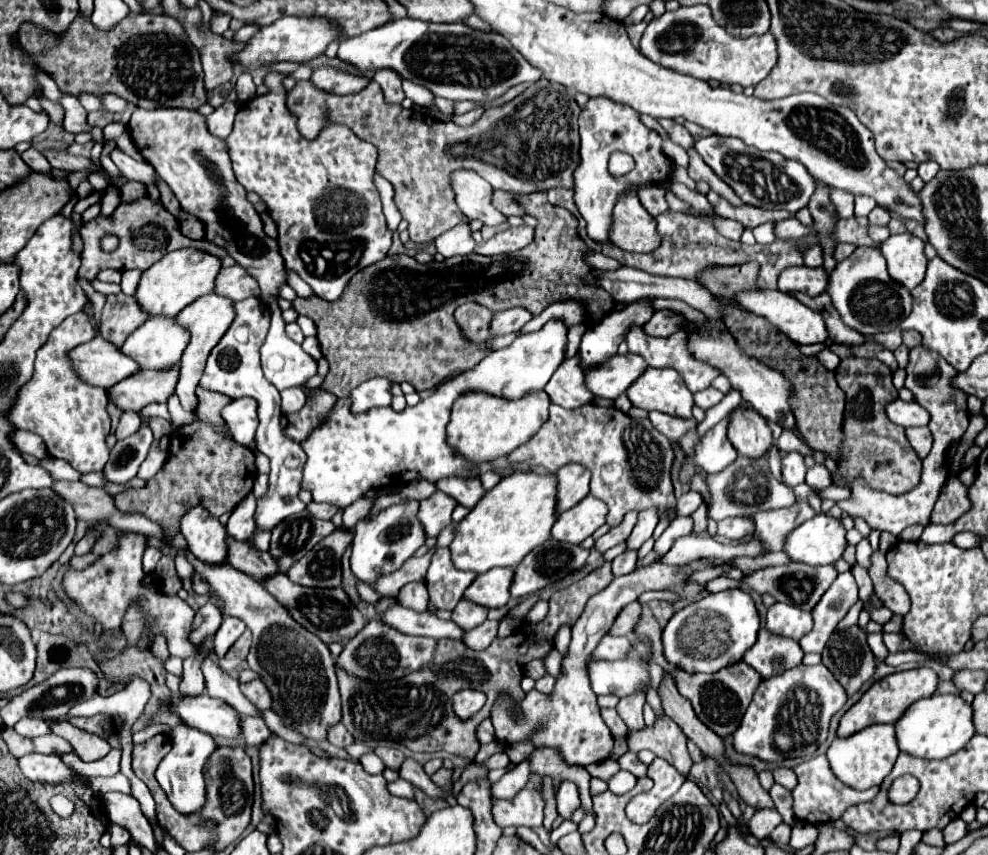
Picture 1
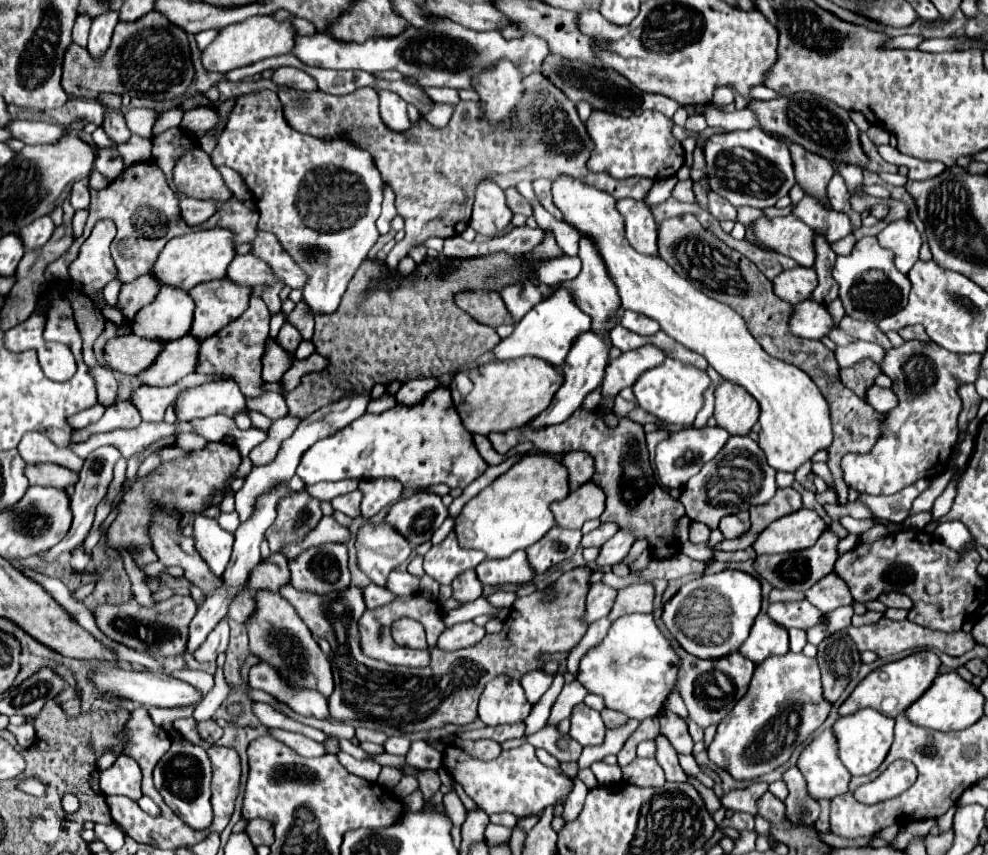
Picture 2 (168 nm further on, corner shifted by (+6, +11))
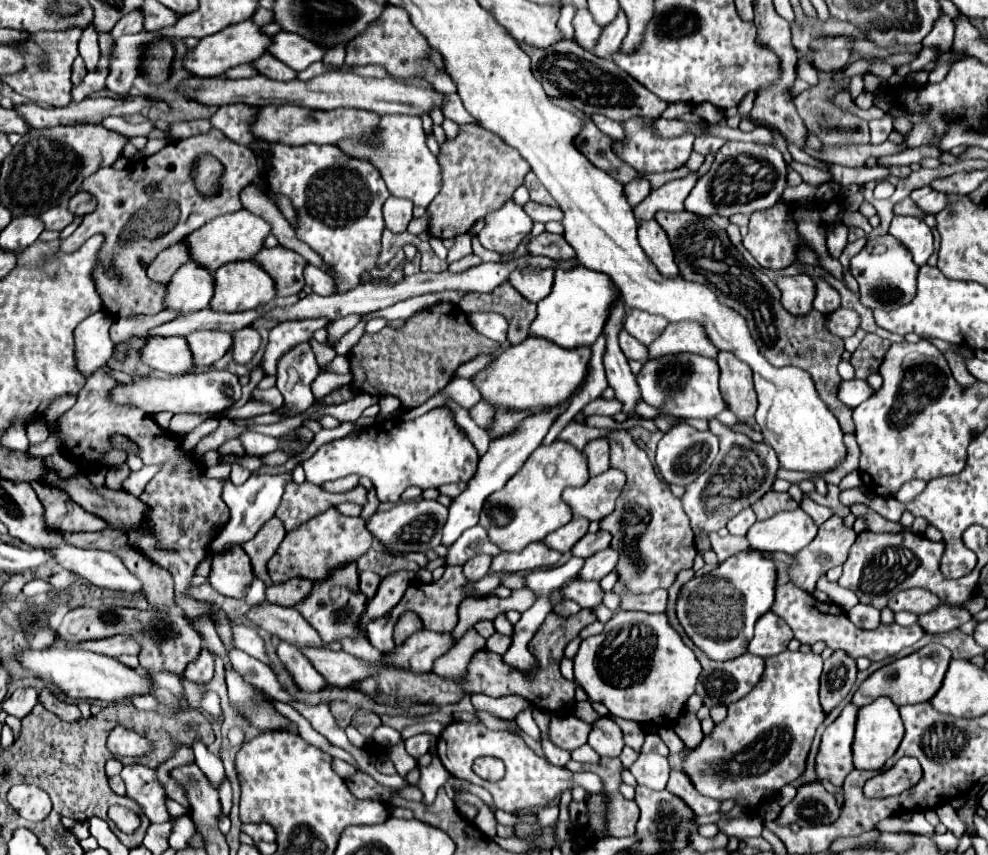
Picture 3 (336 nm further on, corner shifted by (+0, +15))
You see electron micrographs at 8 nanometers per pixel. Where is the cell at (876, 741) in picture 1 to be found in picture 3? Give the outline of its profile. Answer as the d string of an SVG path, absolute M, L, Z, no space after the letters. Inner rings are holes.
M877 698L875 702L859 708L857 730L853 740L853 762L857 770L879 770L897 750L903 740L903 722L899 716L899 708L889 698Z

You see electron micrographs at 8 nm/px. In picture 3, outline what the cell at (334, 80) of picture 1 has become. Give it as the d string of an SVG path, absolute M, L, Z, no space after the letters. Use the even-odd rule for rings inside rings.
M269 54L259 56L253 62L253 66L261 76L267 76L267 78L273 78L273 80L293 80L295 78L295 70L291 70L287 64L279 62L277 58L273 58Z

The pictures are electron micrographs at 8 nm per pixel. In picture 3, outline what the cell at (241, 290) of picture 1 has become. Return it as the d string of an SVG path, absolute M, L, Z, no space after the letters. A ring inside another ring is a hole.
M283 246L263 248L257 256L253 256L253 260L261 264L269 272L269 276L273 276L277 296L291 296L303 290L305 286L303 270L307 262L297 252Z

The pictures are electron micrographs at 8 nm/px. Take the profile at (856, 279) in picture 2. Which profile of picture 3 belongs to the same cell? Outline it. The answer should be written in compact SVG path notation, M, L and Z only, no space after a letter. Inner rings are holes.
M891 234L867 240L865 248L851 260L851 274L859 282L861 302L871 310L893 310L909 304L917 292L917 272L919 266L911 260L909 250Z

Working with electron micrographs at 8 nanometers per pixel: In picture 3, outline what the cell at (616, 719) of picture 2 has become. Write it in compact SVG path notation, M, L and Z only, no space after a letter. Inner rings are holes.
M611 716L611 718L621 726L623 734L625 734L625 744L627 744L629 748L641 752L641 746L643 746L643 742L645 742L645 732L641 730L641 726L639 726L637 722L631 722L631 720L615 718L615 716Z

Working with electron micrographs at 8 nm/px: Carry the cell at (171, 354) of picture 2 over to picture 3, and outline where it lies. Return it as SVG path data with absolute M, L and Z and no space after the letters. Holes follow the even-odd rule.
M201 330L201 332L191 332L187 336L187 342L193 350L197 368L207 370L219 358L223 358L231 348L231 334L219 330Z

